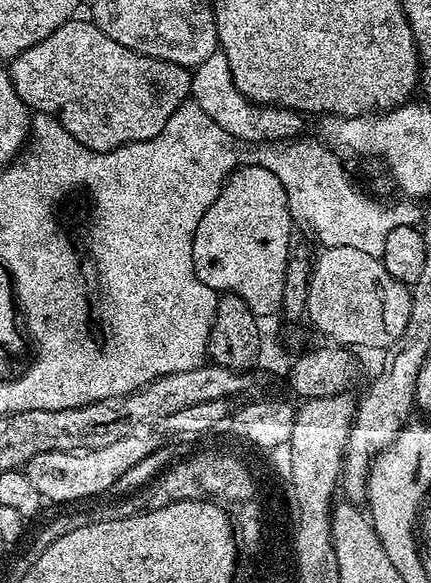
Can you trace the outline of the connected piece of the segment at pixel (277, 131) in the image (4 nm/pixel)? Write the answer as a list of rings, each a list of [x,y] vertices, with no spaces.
[[[221,50],[209,55],[204,62],[193,69],[190,91],[191,101],[200,106],[200,110],[203,110],[204,114],[216,123],[216,126],[220,126],[222,132],[230,134],[233,139],[241,143],[247,145],[270,143],[293,140],[303,135],[303,113],[294,112],[286,107],[260,107],[244,98],[232,81],[231,67],[228,65],[227,56]]]

